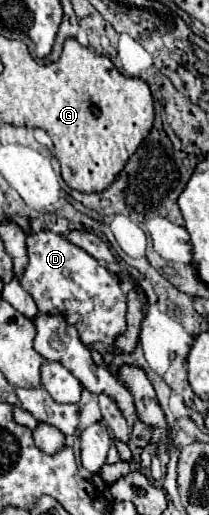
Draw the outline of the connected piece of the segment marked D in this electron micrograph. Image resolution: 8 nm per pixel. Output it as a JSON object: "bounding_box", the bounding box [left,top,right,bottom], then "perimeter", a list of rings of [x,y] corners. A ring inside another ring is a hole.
{"bounding_box":[22,233,126,347],"perimeter":[[[28,233],[26,243],[30,263],[22,275],[22,287],[32,295],[38,309],[64,313],[70,323],[76,323],[80,339],[88,347],[94,343],[112,345],[126,331],[126,297],[112,273],[62,235]]]}

